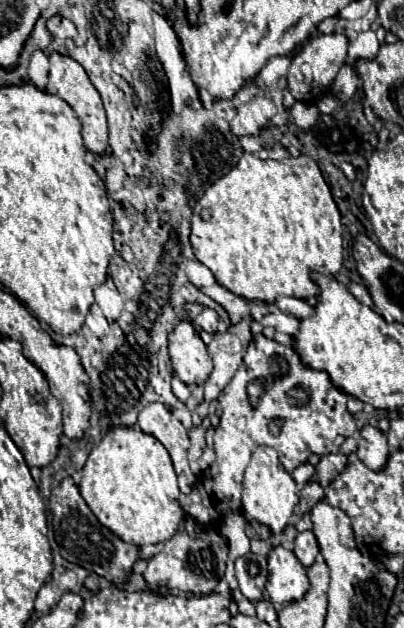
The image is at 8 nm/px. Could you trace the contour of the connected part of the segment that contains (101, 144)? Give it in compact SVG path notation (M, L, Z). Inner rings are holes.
M51 53L49 57L51 61L51 73L49 73L49 83L47 83L47 91L61 97L63 101L67 101L73 111L77 113L77 117L81 119L83 125L83 145L89 153L93 155L103 155L109 147L109 131L107 131L107 119L105 119L105 109L101 103L99 93L95 91L95 87L91 85L87 73L69 57L59 55L59 53Z

